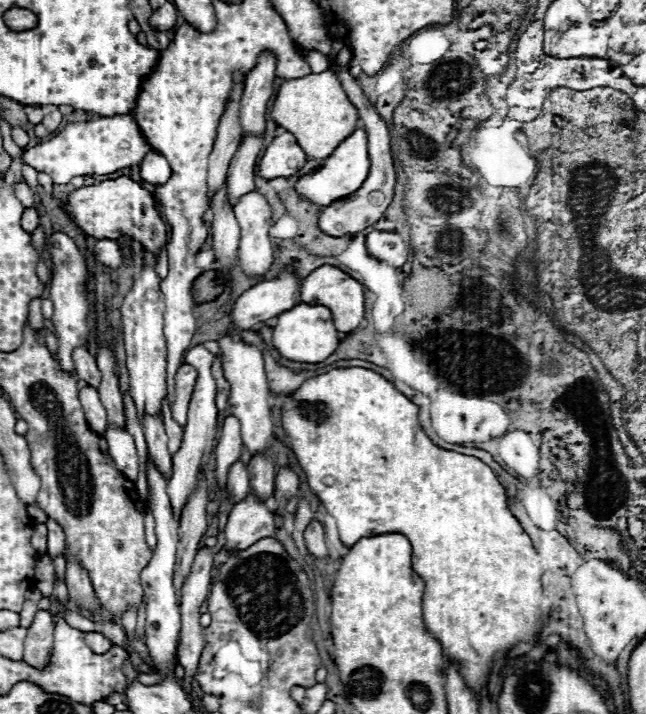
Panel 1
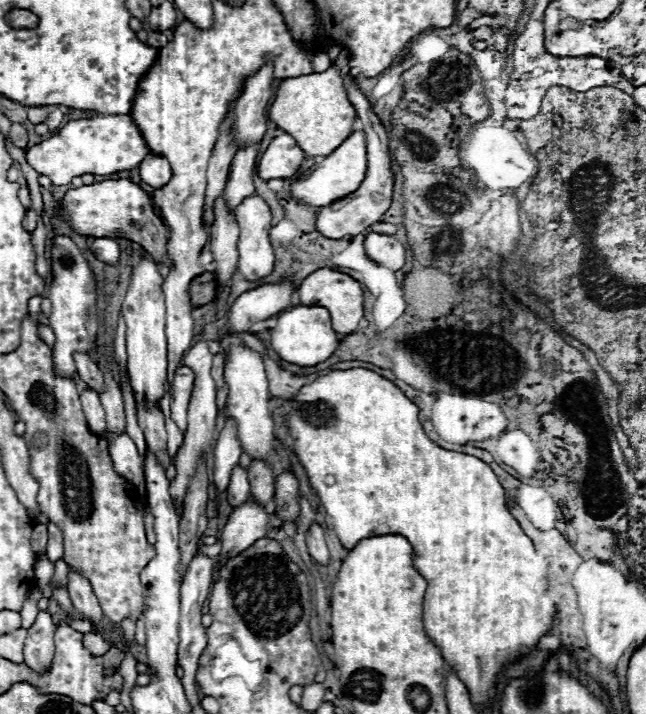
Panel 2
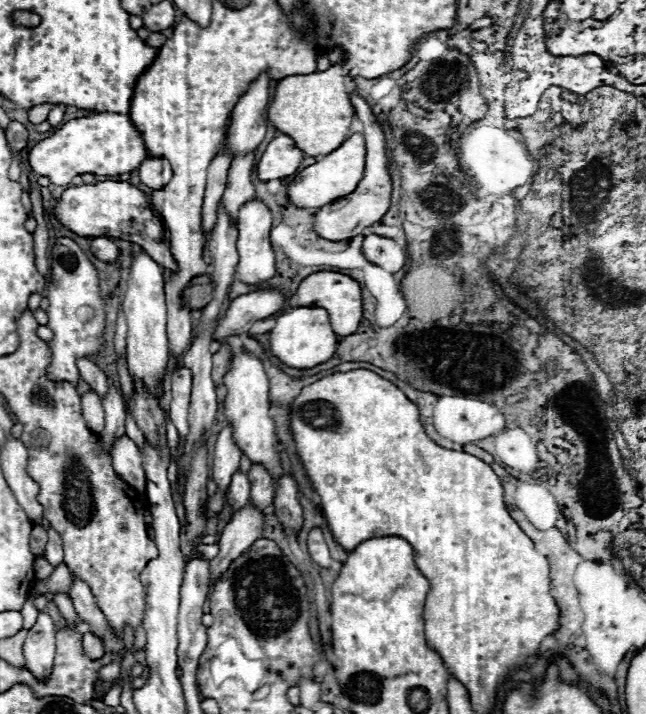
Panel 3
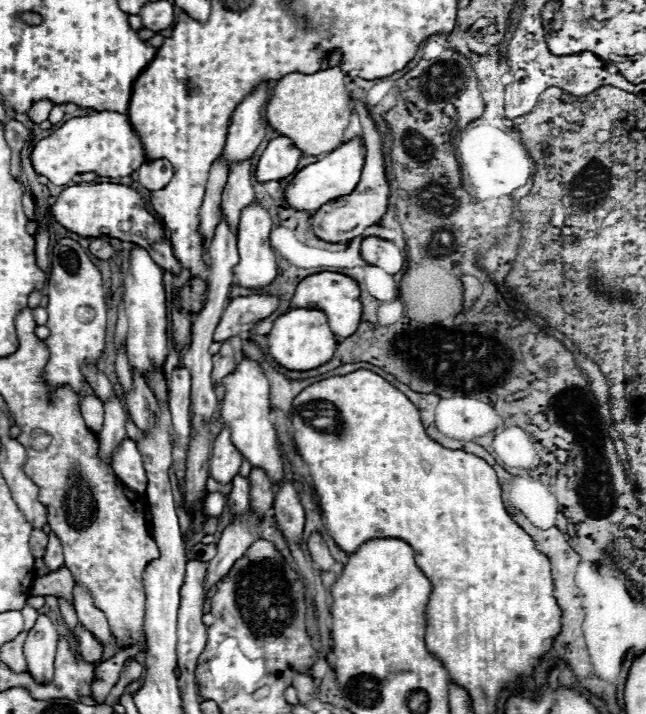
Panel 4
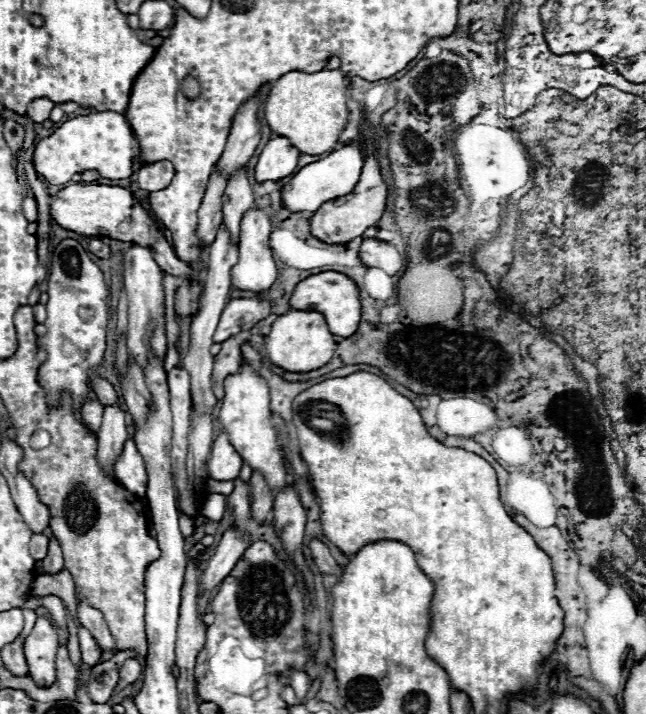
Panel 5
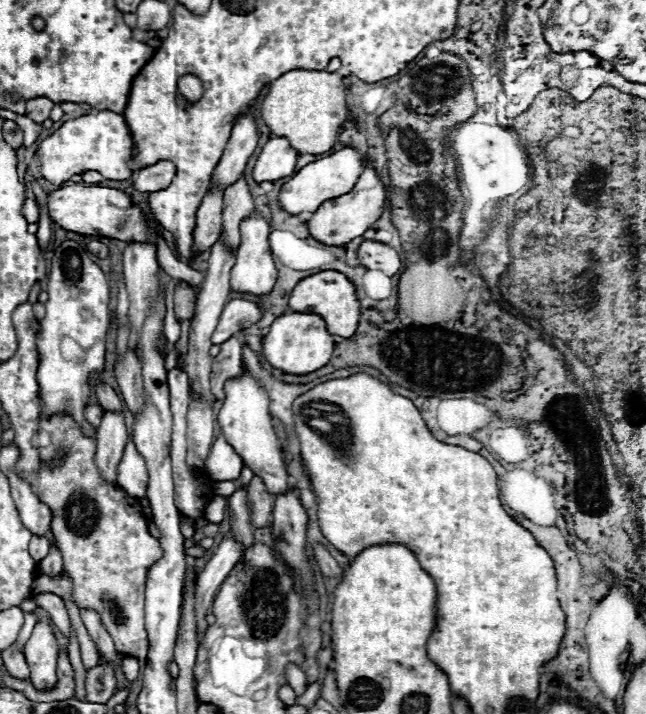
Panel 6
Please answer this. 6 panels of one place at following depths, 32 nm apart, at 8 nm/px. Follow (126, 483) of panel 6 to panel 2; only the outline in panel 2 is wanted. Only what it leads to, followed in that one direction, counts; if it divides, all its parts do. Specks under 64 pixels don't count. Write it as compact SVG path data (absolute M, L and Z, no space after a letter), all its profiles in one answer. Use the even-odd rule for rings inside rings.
M112 434L110 436L110 456L114 460L114 470L126 478L130 484L140 486L144 480L142 458L136 450L136 444L128 434Z

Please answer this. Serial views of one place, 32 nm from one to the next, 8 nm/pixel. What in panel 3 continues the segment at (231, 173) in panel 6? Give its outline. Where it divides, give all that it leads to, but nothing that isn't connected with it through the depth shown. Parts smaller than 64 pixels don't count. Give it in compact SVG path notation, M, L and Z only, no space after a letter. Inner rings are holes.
M262 74L232 110L226 138L228 154L232 158L254 152L258 144L264 140L266 134L264 110L268 106L268 98L270 98L270 78Z

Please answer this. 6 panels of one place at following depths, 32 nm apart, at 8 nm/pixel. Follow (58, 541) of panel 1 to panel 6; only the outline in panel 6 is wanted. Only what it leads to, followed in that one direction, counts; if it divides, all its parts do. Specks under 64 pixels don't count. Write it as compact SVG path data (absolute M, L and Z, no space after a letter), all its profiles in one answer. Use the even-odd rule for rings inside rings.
M52 546L50 554L38 564L38 572L44 576L50 576L50 578L56 578L62 574L62 556L56 546Z

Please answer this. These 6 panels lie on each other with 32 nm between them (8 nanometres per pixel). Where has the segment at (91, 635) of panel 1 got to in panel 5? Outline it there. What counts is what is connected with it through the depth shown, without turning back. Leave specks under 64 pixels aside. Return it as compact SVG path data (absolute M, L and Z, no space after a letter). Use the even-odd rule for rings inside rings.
M76 624L78 626L78 638L80 638L80 650L82 650L82 662L86 666L96 666L100 662L100 648L98 644L94 642L94 638L90 636L90 632L82 626L82 624Z

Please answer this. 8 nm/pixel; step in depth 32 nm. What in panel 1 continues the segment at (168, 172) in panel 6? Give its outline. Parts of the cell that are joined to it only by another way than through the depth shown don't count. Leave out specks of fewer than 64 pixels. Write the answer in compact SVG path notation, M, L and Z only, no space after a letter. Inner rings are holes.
M150 152L142 162L140 162L140 176L144 182L154 184L154 186L162 186L164 182L168 182L170 178L170 166L168 160L162 154Z

